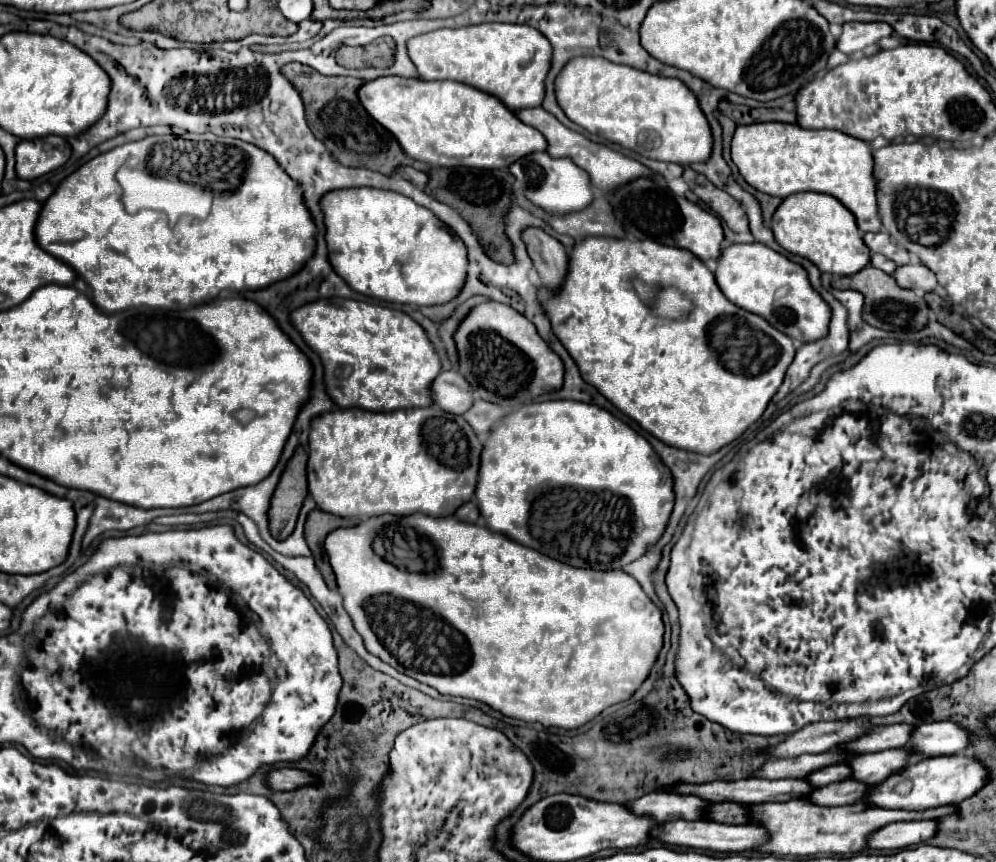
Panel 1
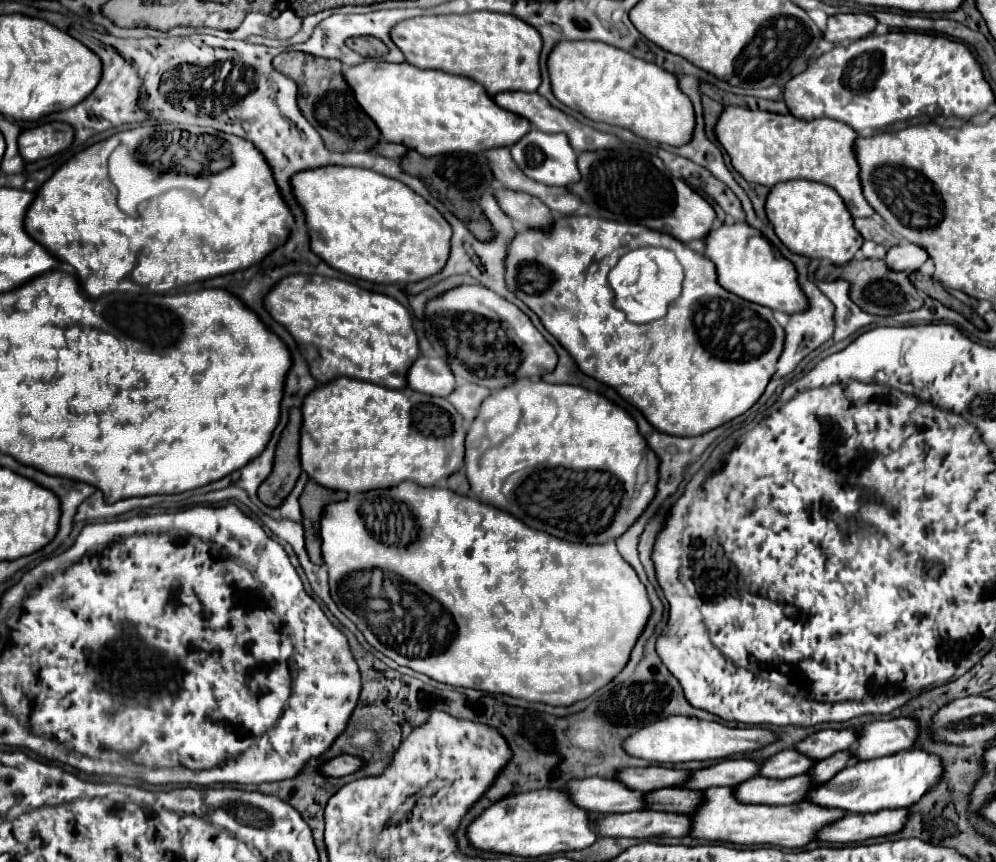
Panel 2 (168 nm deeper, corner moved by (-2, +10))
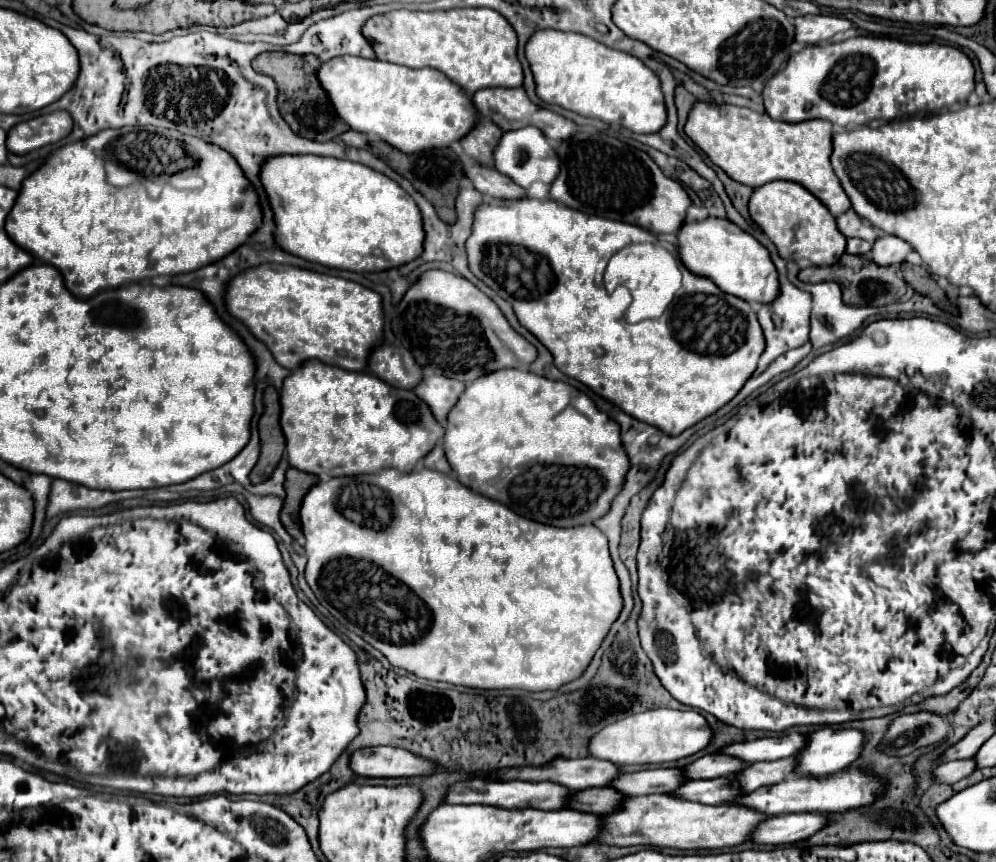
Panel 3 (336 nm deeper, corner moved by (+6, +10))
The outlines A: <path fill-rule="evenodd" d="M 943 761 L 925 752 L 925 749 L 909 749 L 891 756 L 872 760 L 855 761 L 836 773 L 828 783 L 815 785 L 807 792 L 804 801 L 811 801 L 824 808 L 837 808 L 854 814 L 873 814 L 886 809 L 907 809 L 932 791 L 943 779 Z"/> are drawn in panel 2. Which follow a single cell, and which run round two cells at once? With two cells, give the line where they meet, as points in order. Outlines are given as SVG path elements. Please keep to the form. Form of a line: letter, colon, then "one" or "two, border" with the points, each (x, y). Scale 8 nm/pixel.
A: one

